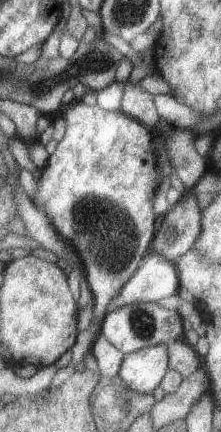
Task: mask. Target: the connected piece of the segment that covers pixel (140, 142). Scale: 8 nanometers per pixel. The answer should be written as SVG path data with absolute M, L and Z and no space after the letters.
M78 100L76 105L64 111L64 120L66 134L56 151L49 156L45 167L37 176L22 170L21 179L26 194L47 215L51 225L72 246L81 262L95 303L92 322L98 321L92 339L94 343L97 335L101 334L101 323L108 313L108 305L118 290L134 276L143 257L149 253L157 218L153 211L153 198L158 194L157 188L164 177L157 166L158 156L150 147L154 143L154 130L130 115L121 110L105 111L99 106L91 107Z

